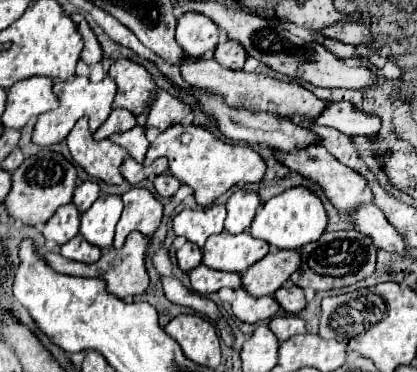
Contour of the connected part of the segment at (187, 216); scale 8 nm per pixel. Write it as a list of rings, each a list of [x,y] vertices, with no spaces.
[[[210,205],[196,211],[182,209],[172,219],[172,229],[176,235],[186,237],[190,243],[204,247],[210,235],[218,235],[224,231],[224,217],[226,217],[224,205]]]

